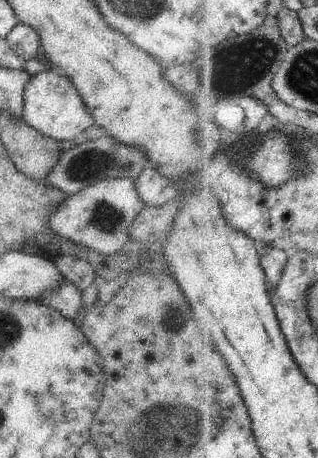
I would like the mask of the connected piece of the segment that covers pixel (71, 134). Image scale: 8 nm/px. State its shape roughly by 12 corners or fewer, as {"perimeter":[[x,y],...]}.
{"perimeter":[[30,76],[22,119],[57,142],[94,124],[74,83]]}

